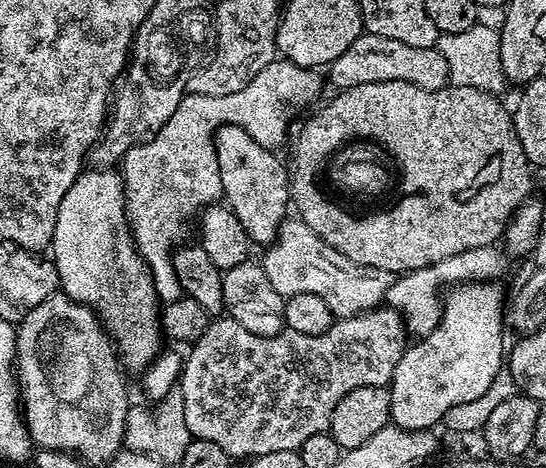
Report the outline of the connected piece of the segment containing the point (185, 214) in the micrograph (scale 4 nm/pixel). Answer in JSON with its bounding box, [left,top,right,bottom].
[121,58,320,305]

